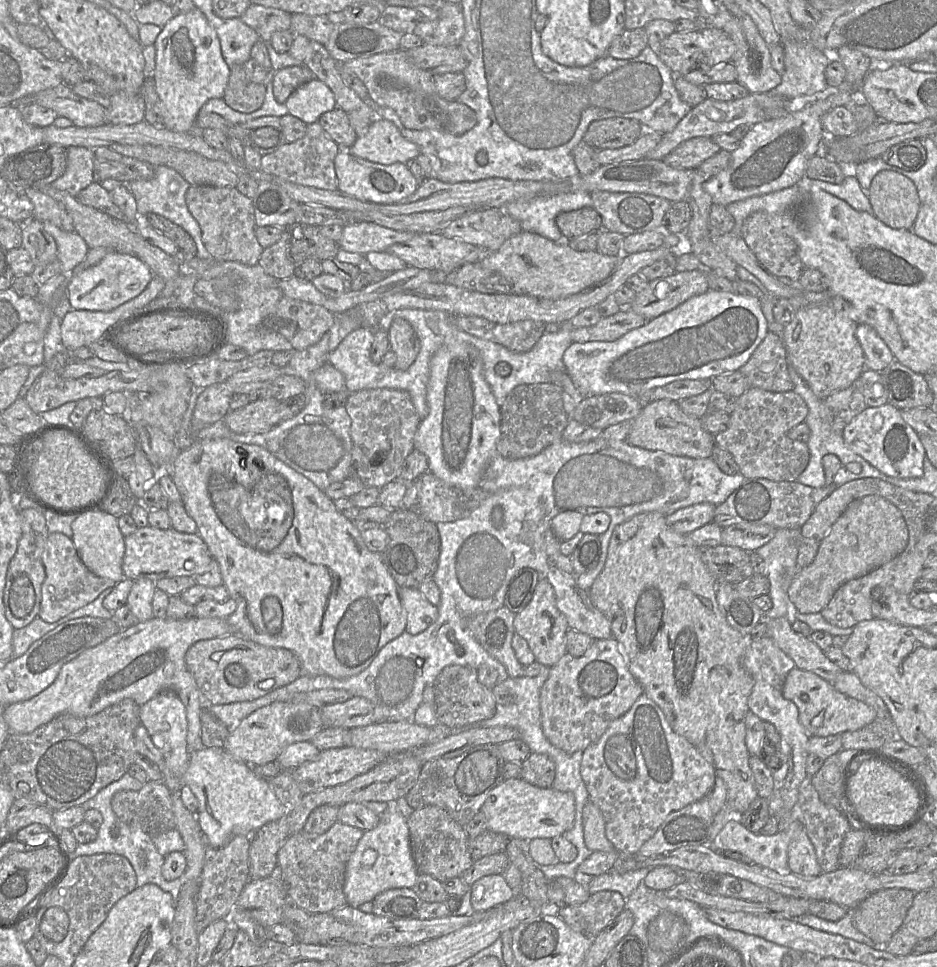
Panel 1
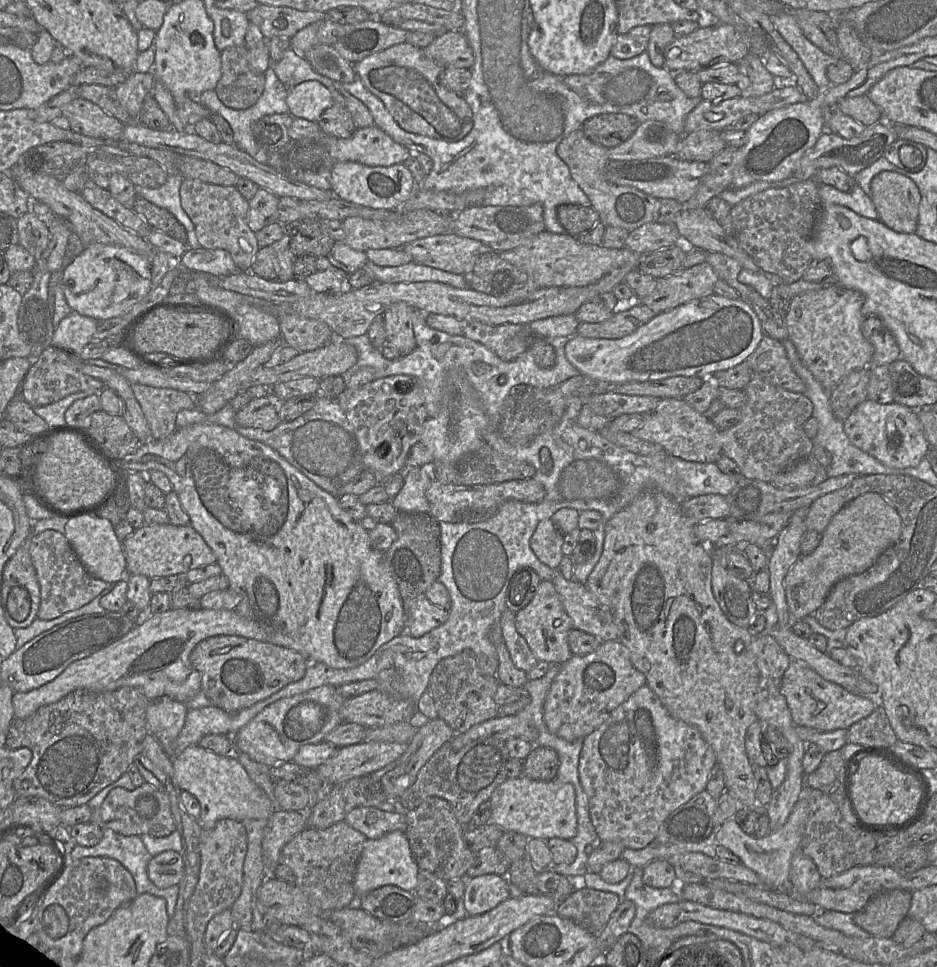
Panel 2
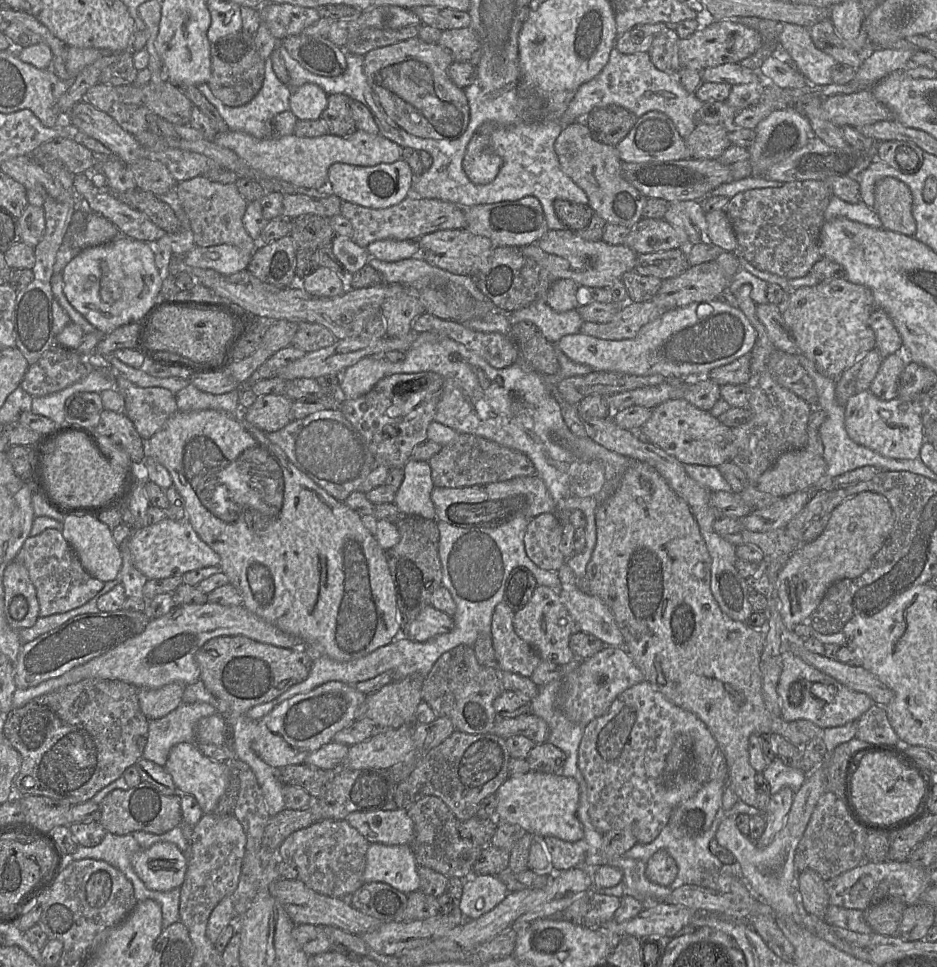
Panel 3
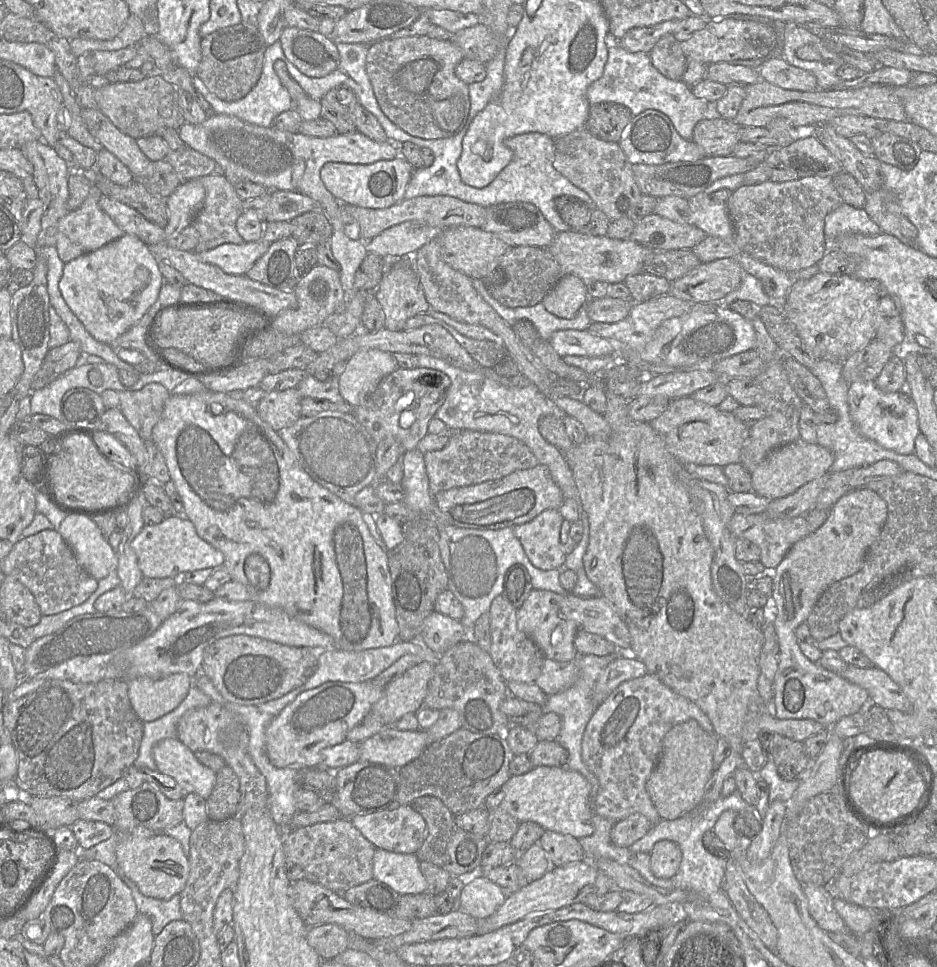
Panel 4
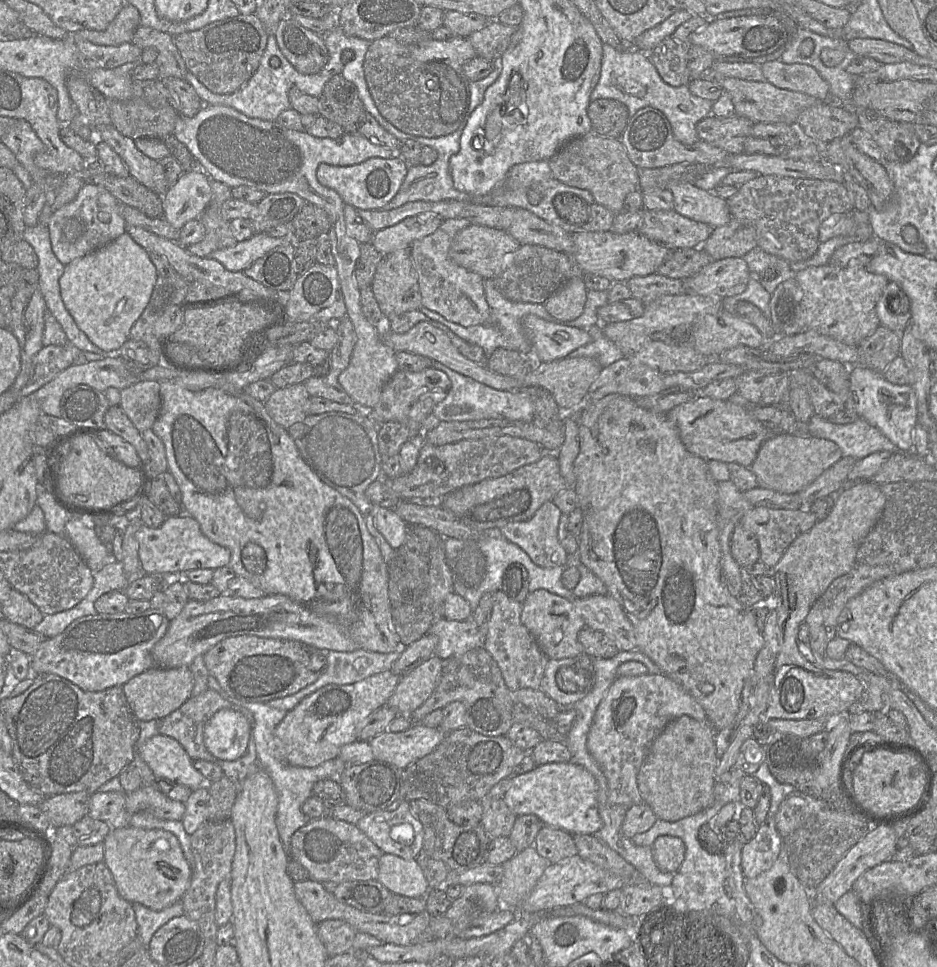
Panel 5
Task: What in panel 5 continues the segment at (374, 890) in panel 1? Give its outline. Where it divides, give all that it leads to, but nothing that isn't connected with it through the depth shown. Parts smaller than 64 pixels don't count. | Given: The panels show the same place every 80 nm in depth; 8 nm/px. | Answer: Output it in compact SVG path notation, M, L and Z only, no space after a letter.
M387 853L379 859L377 881L393 894L409 898L424 897L430 890L416 859L407 860Z

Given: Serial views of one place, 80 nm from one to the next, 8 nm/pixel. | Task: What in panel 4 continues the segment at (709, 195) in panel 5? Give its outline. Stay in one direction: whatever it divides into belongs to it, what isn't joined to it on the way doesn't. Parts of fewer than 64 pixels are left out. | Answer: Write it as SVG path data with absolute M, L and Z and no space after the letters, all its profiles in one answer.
M702 192L689 198L691 224L705 232L724 240L734 240L734 228L727 203L714 202L712 197Z

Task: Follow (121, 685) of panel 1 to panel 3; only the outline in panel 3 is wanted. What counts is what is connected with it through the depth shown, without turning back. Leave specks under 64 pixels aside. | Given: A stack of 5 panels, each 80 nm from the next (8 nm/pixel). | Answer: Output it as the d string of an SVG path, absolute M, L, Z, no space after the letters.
M185 604L175 606L166 615L151 619L146 629L108 652L76 666L57 678L37 686L17 688L13 708L24 706L33 698L56 691L89 678L119 680L138 688L156 689L173 682L190 685L200 680L200 668L195 660L197 651L209 640L220 636L246 636L255 641L282 648L299 648L304 644L250 612L244 605Z

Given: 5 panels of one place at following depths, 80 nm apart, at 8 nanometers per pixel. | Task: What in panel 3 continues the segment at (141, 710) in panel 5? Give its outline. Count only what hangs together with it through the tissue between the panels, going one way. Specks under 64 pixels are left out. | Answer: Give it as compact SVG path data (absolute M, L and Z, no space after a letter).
M173 682L160 688L138 688L138 701L143 714L148 720L165 717L182 703L185 685Z

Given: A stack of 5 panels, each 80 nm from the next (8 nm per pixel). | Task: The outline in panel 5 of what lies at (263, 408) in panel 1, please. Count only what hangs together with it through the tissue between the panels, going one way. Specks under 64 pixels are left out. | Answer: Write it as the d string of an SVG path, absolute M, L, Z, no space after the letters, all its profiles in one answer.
M299 383L276 389L264 402L264 406L277 424L288 429L308 416L306 408L309 398L304 383Z

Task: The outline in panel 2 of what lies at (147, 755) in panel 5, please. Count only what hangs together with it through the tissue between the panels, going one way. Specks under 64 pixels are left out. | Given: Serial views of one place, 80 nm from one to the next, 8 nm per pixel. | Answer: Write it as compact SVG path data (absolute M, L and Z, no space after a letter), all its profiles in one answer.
M197 745L185 748L180 754L171 757L173 763L173 783L182 791L187 791L197 798L200 804L198 819L202 829L212 829L223 819L242 822L247 819L266 819L276 810L275 802L269 798L249 777L245 768L234 754L221 756Z

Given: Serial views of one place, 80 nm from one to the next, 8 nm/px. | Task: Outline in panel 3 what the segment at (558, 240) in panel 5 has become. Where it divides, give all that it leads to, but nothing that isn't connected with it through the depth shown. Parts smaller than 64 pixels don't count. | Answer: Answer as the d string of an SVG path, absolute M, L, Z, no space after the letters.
M531 196L517 201L465 208L464 213L465 230L488 238L495 247L525 247L539 240L549 230L540 202Z

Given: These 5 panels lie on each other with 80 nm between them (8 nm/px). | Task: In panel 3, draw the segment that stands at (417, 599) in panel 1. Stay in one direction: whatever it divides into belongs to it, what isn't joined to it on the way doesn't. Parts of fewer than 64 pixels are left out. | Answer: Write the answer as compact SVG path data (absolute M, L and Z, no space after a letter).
M428 605L421 610L408 632L408 637L417 642L426 642L435 636L449 632L454 619L448 614Z

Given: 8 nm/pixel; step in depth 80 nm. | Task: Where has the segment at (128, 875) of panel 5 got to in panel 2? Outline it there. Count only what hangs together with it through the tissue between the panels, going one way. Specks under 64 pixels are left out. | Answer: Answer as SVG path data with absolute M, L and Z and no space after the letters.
M164 851L150 860L147 867L148 877L160 889L180 883L184 876L184 860L181 853Z

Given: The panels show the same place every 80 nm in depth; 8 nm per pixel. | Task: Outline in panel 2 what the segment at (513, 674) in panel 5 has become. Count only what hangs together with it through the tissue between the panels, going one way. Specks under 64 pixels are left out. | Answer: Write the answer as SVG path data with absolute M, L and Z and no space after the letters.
M506 609L499 620L505 645L516 668L529 673L539 662L515 627L515 613Z

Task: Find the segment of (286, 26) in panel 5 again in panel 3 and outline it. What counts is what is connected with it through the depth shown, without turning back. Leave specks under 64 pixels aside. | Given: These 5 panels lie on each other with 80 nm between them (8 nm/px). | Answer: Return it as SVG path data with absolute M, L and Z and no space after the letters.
M300 33L279 43L293 59L313 74L336 77L347 68L346 52L327 37L312 37Z

